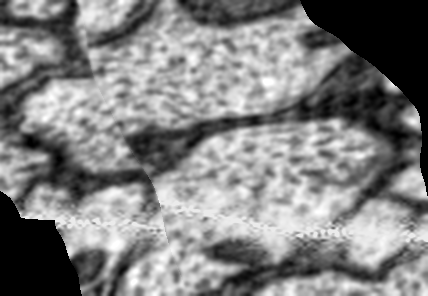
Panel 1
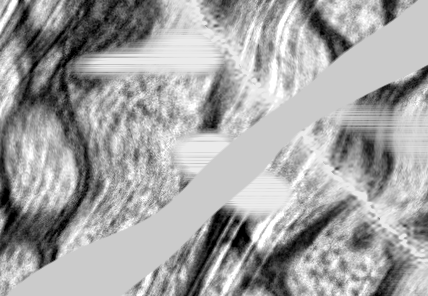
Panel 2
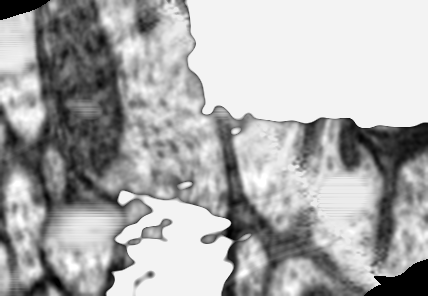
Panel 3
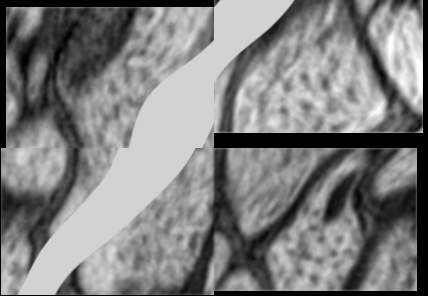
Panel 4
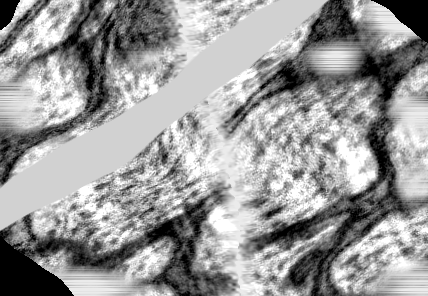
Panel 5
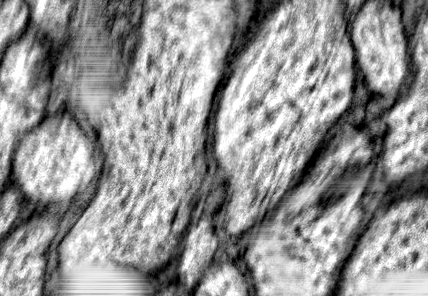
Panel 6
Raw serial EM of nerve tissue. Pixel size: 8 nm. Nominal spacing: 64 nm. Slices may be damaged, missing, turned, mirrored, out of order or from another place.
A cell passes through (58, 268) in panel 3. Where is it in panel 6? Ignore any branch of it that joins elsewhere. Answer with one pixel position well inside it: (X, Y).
(54, 162)

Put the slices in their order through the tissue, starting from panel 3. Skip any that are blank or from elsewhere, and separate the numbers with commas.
3, 5, 2, 4, 1, 6

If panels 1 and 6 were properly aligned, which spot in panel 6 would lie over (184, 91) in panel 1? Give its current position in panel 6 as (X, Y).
(174, 149)

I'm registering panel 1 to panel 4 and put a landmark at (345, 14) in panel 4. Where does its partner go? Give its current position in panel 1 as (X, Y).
(371, 172)

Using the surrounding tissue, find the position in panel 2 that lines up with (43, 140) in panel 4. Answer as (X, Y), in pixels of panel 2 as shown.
(42, 125)

